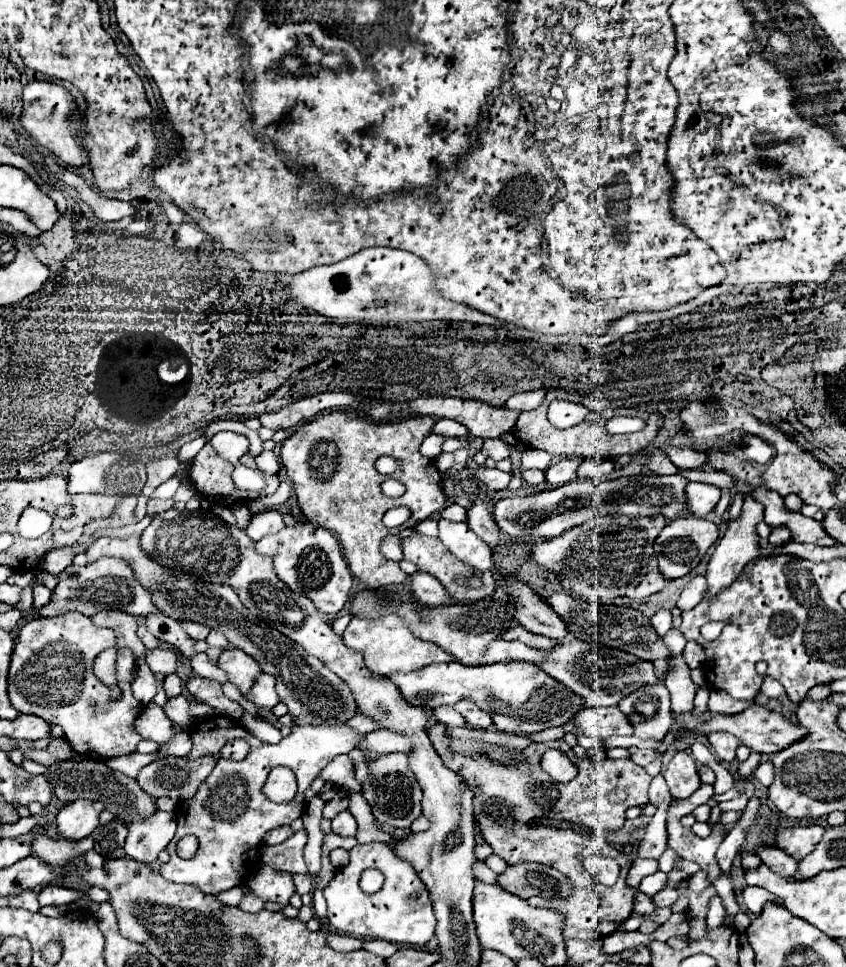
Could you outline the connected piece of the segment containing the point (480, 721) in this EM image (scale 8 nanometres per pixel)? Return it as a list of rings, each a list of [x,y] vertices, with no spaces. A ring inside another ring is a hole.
[[[470,698],[458,700],[458,702],[454,704],[454,708],[468,720],[468,724],[470,724],[472,728],[490,728],[490,724],[492,724],[490,714],[484,712],[484,710],[480,710]]]

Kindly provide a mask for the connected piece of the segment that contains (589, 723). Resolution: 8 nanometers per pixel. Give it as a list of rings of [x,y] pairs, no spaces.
[[[618,706],[608,708],[584,708],[574,718],[578,728],[586,732],[588,736],[594,736],[596,740],[606,740],[608,736],[632,736],[634,726],[630,724],[630,718],[620,712]]]

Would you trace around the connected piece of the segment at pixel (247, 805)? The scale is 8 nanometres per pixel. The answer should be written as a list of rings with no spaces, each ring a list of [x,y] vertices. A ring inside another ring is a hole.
[[[212,716],[202,720],[192,732],[192,750],[186,758],[196,760],[208,754],[216,754],[228,740],[242,738],[250,744],[250,752],[244,760],[234,762],[220,758],[212,774],[198,786],[196,794],[176,806],[176,842],[186,836],[194,834],[200,840],[200,848],[190,860],[182,860],[176,856],[176,882],[180,884],[194,884],[202,888],[206,894],[218,894],[228,888],[238,886],[246,877],[256,870],[258,850],[262,836],[278,826],[290,824],[292,820],[300,818],[306,806],[304,792],[312,786],[314,778],[322,772],[322,768],[338,754],[348,754],[356,748],[362,734],[348,728],[348,724],[336,726],[298,726],[282,739],[280,744],[266,744],[256,736],[248,734],[240,724],[230,722],[224,716]],[[276,766],[288,766],[298,778],[298,794],[288,804],[274,804],[262,794],[262,786]]]

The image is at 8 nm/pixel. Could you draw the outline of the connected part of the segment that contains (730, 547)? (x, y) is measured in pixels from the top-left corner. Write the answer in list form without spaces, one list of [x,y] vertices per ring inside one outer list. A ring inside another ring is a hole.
[[[746,496],[744,498],[744,506],[742,506],[742,512],[736,520],[730,520],[728,522],[728,530],[724,534],[724,538],[718,542],[716,546],[716,552],[712,554],[710,558],[710,564],[708,564],[708,594],[706,598],[712,598],[716,596],[722,588],[730,586],[734,582],[734,578],[738,578],[738,574],[742,572],[742,568],[746,566],[746,562],[758,558],[762,552],[760,552],[760,544],[758,544],[758,534],[756,534],[756,526],[764,520],[764,506],[752,498],[752,496]]]

